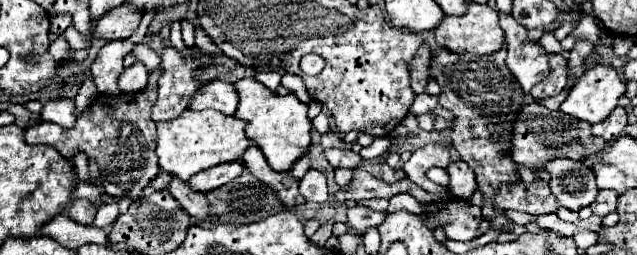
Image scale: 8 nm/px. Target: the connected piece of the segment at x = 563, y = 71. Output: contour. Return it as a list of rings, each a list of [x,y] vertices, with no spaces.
[[[549,54],[551,60],[551,72],[545,80],[541,80],[533,90],[531,96],[535,100],[539,98],[549,98],[549,96],[557,96],[563,88],[565,88],[565,80],[567,80],[567,60],[563,54]]]

